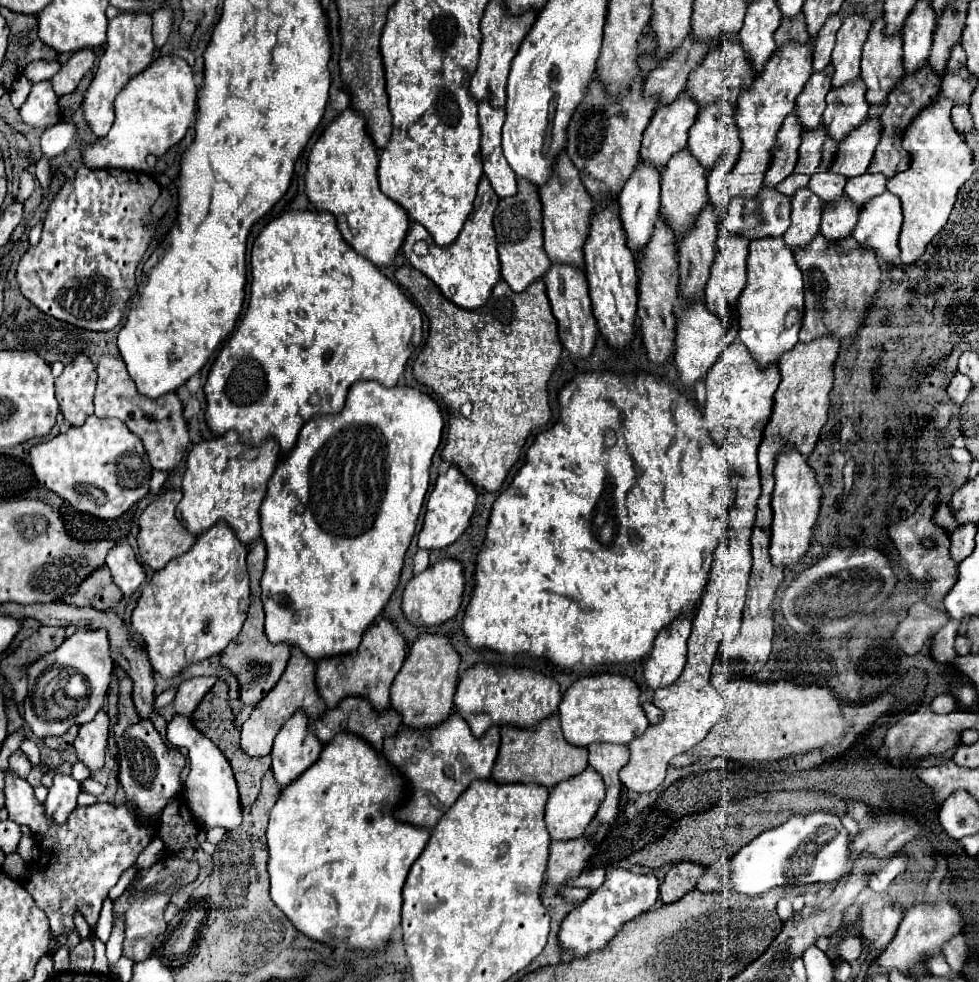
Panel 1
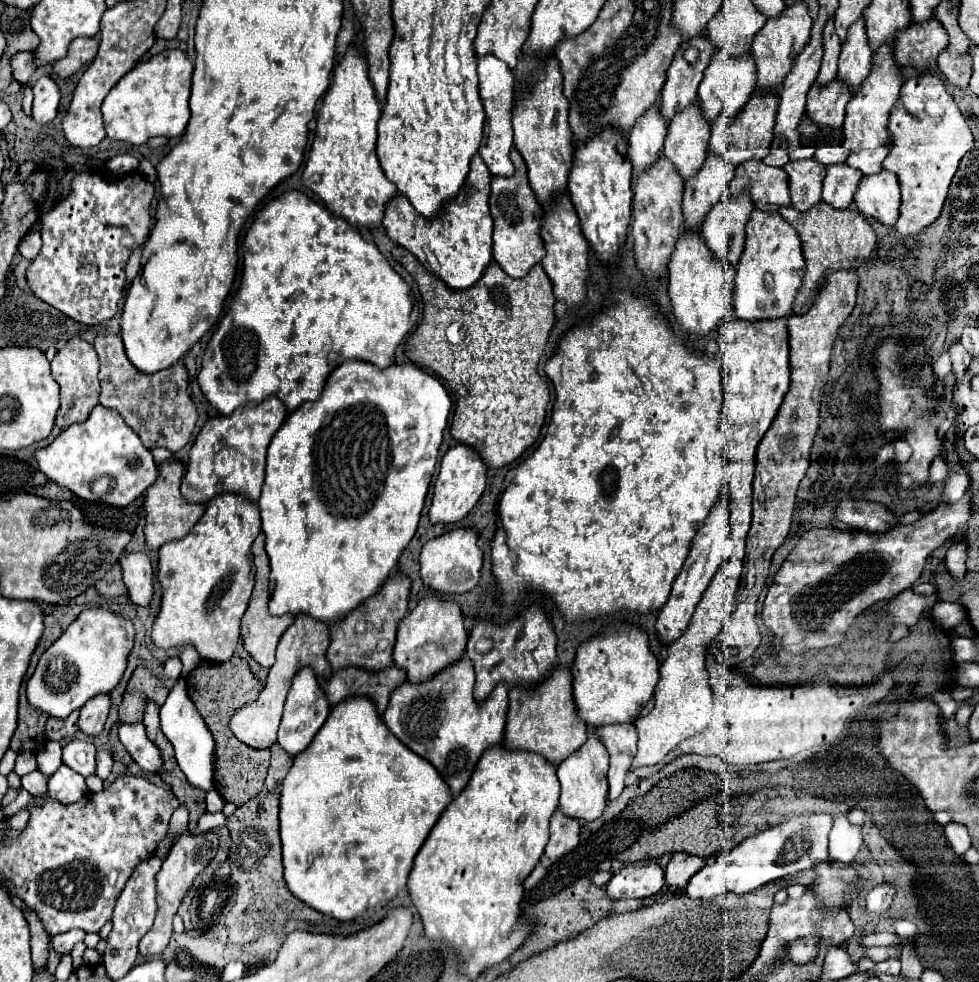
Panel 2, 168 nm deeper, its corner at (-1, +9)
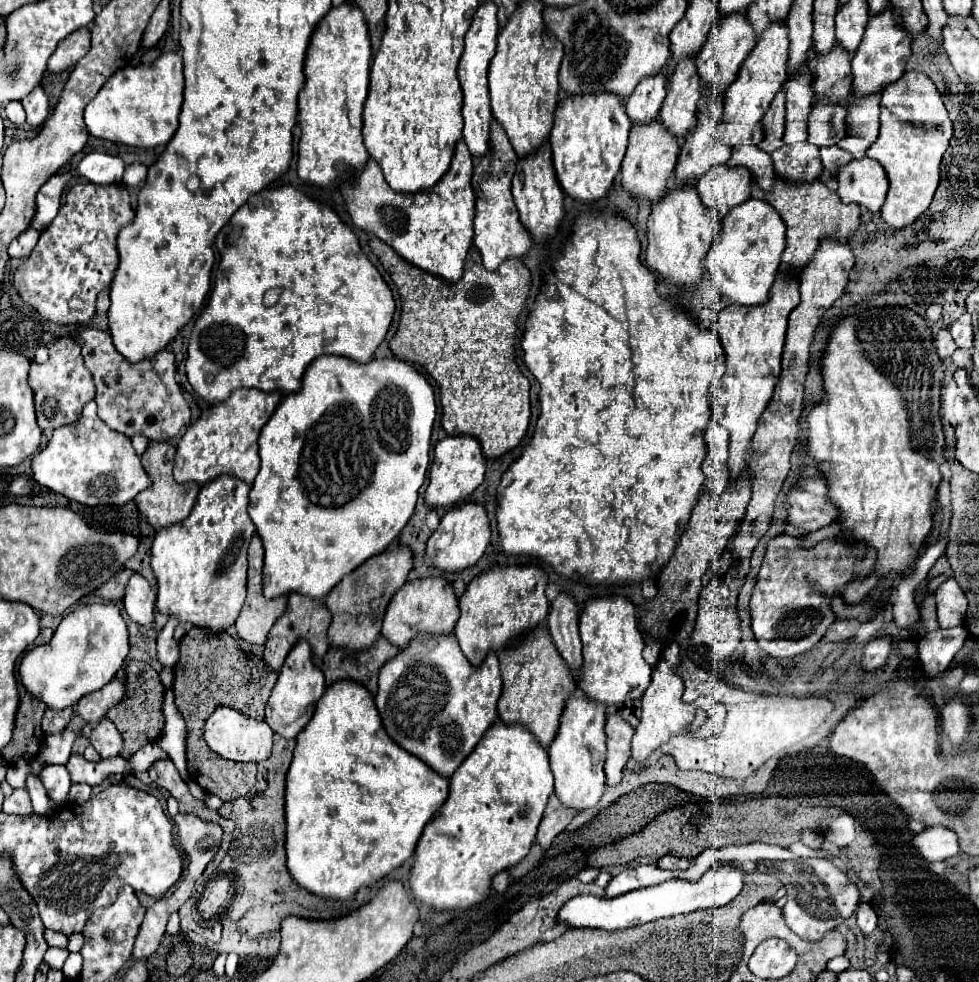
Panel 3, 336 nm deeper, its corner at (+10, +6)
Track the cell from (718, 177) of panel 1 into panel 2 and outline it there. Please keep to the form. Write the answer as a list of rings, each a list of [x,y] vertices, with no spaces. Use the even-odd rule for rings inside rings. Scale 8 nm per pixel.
[[[754,94],[754,98],[746,104],[746,110],[738,114],[738,118],[724,118],[724,116],[718,118],[718,122],[712,126],[710,150],[726,154],[732,166],[742,164],[748,158],[764,160],[768,156],[772,142],[776,110],[778,110],[778,94],[770,94],[770,98],[758,98],[758,94]]]

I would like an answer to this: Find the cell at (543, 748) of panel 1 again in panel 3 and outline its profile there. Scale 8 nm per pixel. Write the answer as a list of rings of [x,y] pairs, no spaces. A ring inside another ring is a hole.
[[[543,627],[523,637],[519,645],[499,651],[497,657],[501,663],[501,677],[503,677],[503,693],[497,701],[499,719],[505,725],[527,727],[543,747],[549,747],[559,731],[559,723],[567,699],[575,689],[575,681],[571,677],[569,665],[557,653],[549,633],[545,633]]]

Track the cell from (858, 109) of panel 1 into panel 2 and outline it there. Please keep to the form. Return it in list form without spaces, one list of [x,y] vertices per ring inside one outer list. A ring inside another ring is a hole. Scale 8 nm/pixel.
[[[858,18],[858,22],[854,22],[854,26],[850,26],[846,34],[838,62],[838,78],[852,88],[852,94],[870,74],[872,54],[874,52],[870,50],[870,46],[866,46],[866,26],[862,26],[862,18]]]

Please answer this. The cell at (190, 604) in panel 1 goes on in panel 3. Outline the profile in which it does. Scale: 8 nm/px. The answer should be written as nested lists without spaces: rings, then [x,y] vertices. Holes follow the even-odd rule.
[[[217,477],[201,487],[195,507],[187,519],[175,523],[167,529],[161,529],[151,547],[151,569],[157,579],[157,609],[161,615],[177,617],[175,639],[179,641],[185,635],[185,623],[193,623],[195,627],[209,629],[211,633],[227,631],[245,601],[245,583],[247,583],[247,547],[255,533],[255,525],[247,515],[249,505],[249,485],[233,479],[233,477]]]

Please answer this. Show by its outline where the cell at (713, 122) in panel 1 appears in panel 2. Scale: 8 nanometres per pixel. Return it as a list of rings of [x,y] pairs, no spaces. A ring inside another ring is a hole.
[[[712,54],[712,60],[704,70],[704,78],[698,88],[698,102],[708,122],[716,122],[716,118],[724,110],[730,118],[736,116],[748,102],[752,92],[754,92],[754,62],[750,62],[750,54],[746,54],[746,58],[726,58],[726,54]]]

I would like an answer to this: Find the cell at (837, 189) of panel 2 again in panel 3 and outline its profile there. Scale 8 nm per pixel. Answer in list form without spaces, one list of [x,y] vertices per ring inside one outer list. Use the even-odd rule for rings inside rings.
[[[827,147],[827,149],[821,149],[821,161],[823,161],[823,167],[829,171],[829,173],[833,173],[833,175],[837,175],[837,169],[839,167],[843,167],[843,165],[847,165],[849,161],[851,161],[853,157],[849,155],[849,153],[843,153],[843,149],[839,149],[839,147]]]

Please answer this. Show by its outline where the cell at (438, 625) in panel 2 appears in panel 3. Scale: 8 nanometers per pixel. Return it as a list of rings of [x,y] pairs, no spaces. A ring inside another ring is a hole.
[[[441,577],[415,579],[415,581],[407,581],[399,589],[399,593],[395,593],[395,597],[391,599],[383,619],[381,635],[403,651],[417,637],[417,633],[429,633],[429,635],[453,633],[457,619],[459,619],[457,597],[447,579],[441,579]]]

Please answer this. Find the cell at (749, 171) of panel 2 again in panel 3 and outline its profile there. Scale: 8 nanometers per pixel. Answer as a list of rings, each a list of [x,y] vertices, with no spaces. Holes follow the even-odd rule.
[[[743,145],[739,149],[733,149],[727,165],[729,167],[745,167],[747,171],[751,171],[753,181],[763,191],[771,191],[775,185],[775,171],[771,165],[771,157],[767,153],[763,153],[761,149],[757,149],[755,145],[751,145],[751,147]]]

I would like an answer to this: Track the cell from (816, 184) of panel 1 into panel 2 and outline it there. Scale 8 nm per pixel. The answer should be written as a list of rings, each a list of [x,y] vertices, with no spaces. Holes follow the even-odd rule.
[[[826,144],[826,146],[816,148],[814,158],[818,162],[822,162],[824,166],[830,166],[830,164],[836,164],[836,162],[846,162],[848,154],[850,154],[850,150],[846,150],[842,144]]]

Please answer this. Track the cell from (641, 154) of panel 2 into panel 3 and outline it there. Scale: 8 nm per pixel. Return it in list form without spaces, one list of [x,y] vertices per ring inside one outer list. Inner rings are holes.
[[[663,73],[647,77],[647,81],[641,81],[637,89],[631,93],[631,97],[625,101],[625,109],[631,123],[645,125],[651,123],[651,119],[659,117],[659,109],[665,95],[667,95],[667,79],[663,77]]]

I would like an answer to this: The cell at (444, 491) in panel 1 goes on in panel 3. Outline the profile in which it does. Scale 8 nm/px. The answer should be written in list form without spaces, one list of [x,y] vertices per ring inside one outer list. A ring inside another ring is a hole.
[[[445,437],[435,447],[435,459],[429,471],[429,487],[425,491],[425,503],[433,509],[451,509],[465,503],[471,493],[483,483],[485,457],[481,445],[471,437]]]

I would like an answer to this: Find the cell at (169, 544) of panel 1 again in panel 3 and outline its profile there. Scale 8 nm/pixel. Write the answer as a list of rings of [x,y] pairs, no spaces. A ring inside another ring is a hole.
[[[165,441],[165,443],[155,443],[155,445],[149,445],[147,451],[143,453],[141,457],[143,461],[143,467],[151,479],[151,485],[141,491],[137,497],[135,497],[135,503],[137,503],[137,509],[141,515],[145,515],[147,523],[151,525],[153,531],[161,531],[165,527],[171,527],[175,523],[181,523],[193,509],[193,503],[197,499],[197,493],[199,493],[199,485],[195,483],[185,483],[185,485],[179,485],[173,481],[173,465],[175,465],[175,447]]]

